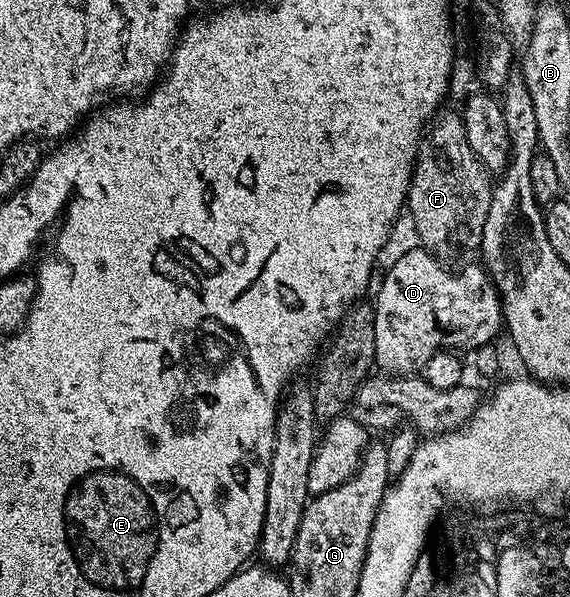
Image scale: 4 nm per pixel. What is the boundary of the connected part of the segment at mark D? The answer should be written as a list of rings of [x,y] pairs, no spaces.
[[[420,248],[417,250],[413,250],[411,252],[407,252],[407,254],[405,256],[403,256],[403,258],[401,260],[395,261],[395,264],[393,267],[386,269],[384,271],[383,276],[385,276],[385,283],[383,283],[382,286],[378,288],[377,302],[375,301],[375,309],[377,312],[377,356],[376,356],[375,362],[378,367],[382,366],[382,368],[385,369],[382,371],[384,371],[384,373],[386,375],[391,376],[391,375],[394,375],[396,372],[404,372],[406,375],[409,375],[409,376],[416,375],[418,372],[424,371],[425,365],[427,364],[427,360],[431,360],[431,356],[435,356],[438,352],[440,352],[440,350],[449,350],[450,348],[457,348],[457,347],[453,347],[453,346],[465,346],[468,344],[469,341],[472,340],[473,337],[477,337],[476,341],[478,343],[486,343],[488,340],[496,339],[497,336],[502,333],[503,328],[502,328],[502,325],[500,324],[500,322],[502,321],[502,318],[503,318],[501,308],[500,308],[500,303],[501,303],[502,297],[497,292],[497,283],[490,279],[488,269],[486,269],[486,267],[484,265],[479,264],[479,265],[477,265],[478,267],[477,266],[465,266],[462,268],[461,271],[455,270],[452,272],[452,274],[449,274],[449,270],[447,267],[444,266],[444,264],[445,264],[445,262],[442,261],[442,259],[440,257],[434,256],[433,254],[431,254],[429,251],[427,251],[424,248]]]

